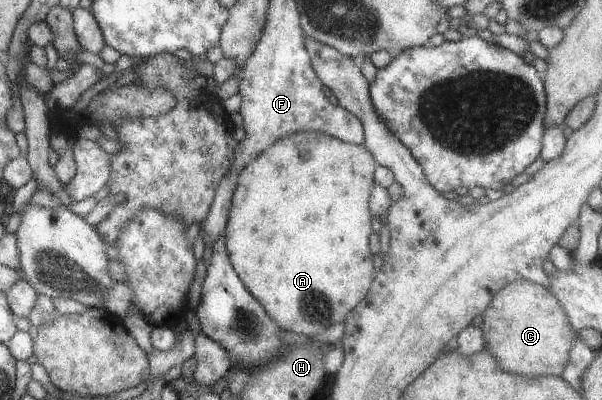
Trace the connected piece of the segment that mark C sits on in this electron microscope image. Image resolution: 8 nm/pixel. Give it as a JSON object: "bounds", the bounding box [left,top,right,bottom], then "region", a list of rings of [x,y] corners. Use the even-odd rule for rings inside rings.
{"bounds":[477,279,575,378],"region":[[[517,279],[497,291],[478,316],[477,323],[483,337],[483,349],[497,361],[503,373],[533,378],[543,375],[559,376],[567,365],[567,351],[575,340],[555,297],[541,285]]]}

